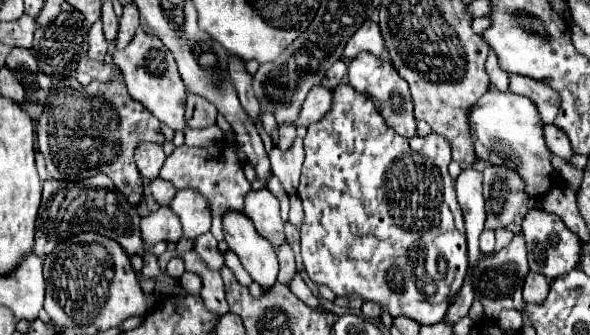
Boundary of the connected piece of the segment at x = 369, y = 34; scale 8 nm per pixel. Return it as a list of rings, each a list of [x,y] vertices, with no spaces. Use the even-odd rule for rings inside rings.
[[[365,21],[365,25],[361,25],[357,29],[357,33],[347,41],[345,59],[351,61],[361,51],[367,51],[367,53],[373,53],[373,55],[381,55],[381,51],[383,51],[379,25],[375,21]]]

